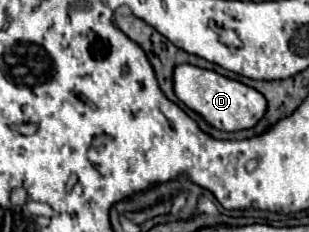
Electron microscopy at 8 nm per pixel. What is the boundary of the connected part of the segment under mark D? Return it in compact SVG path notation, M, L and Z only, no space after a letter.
M178 65L178 67L174 67L172 81L174 81L176 97L188 109L198 113L206 123L210 123L212 127L216 127L220 131L250 129L260 121L260 117L266 111L266 99L262 99L262 95L256 89L252 89L240 81L222 77L216 71L200 69L194 65Z

